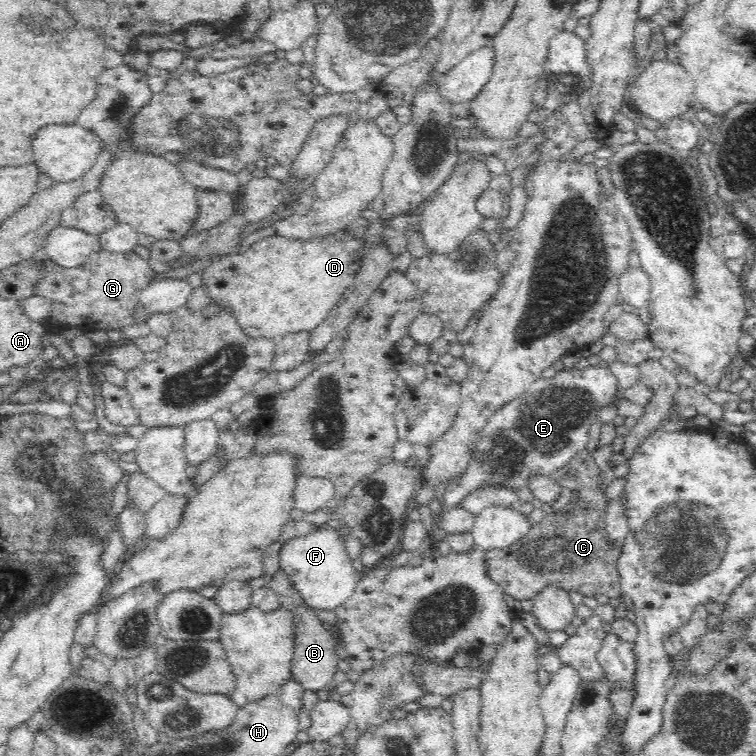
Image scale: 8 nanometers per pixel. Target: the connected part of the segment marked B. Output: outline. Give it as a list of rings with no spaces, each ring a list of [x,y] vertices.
[[[279,571],[274,578],[268,580],[268,585],[276,593],[280,606],[292,613],[294,658],[291,664],[291,676],[301,681],[305,690],[322,691],[329,686],[332,676],[339,669],[337,665],[339,659],[335,648],[336,638],[325,623],[316,616],[316,612],[308,608],[302,595],[296,591],[294,583],[284,571]]]

